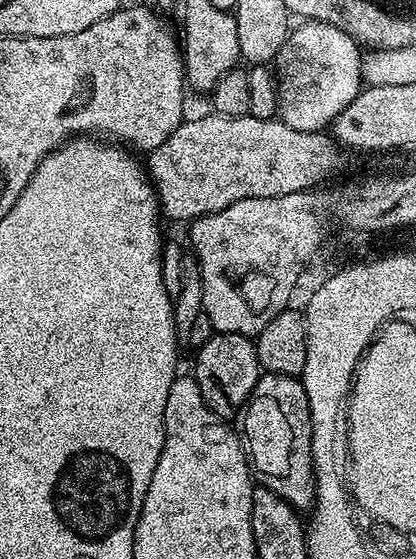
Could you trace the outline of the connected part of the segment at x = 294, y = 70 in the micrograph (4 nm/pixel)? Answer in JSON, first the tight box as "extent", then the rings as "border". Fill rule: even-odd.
{"extent":[275,20,363,132],"border":[[[308,20],[298,24],[299,27],[295,28],[288,34],[285,45],[279,50],[278,57],[275,62],[275,73],[277,76],[277,92],[280,96],[280,114],[279,117],[284,123],[290,125],[291,128],[297,129],[301,132],[320,131],[328,128],[334,119],[340,115],[359,95],[363,88],[363,53],[360,44],[356,43],[355,39],[349,37],[343,30],[337,29],[336,26],[331,26],[325,22],[317,22],[315,20]]]}

